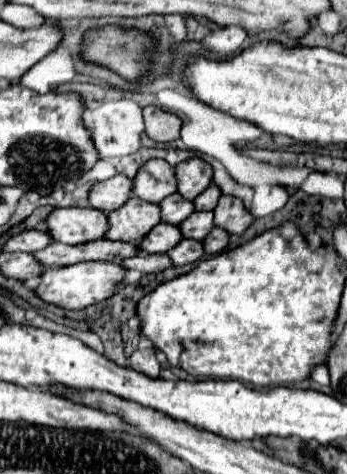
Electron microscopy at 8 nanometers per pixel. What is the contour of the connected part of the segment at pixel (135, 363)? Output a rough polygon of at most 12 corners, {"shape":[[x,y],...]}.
{"shape":[[136,349],[130,367],[148,377],[158,377],[156,349]]}

